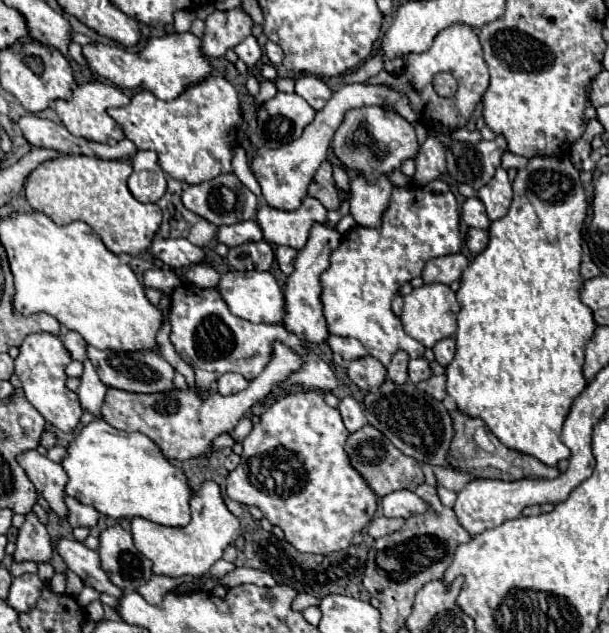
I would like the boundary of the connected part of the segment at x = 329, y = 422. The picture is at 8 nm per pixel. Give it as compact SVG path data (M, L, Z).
M303 389L275 399L259 415L259 423L255 423L251 433L243 439L241 463L227 477L229 499L259 507L273 525L283 529L285 539L299 551L327 555L349 547L353 533L361 531L373 519L377 511L377 495L349 465L343 449L347 435L349 431L343 425L339 409L329 407L319 391Z

